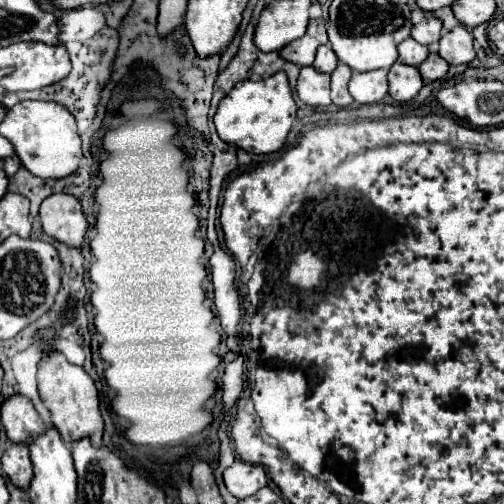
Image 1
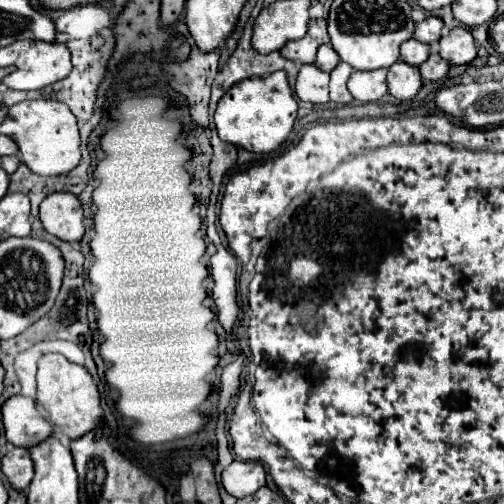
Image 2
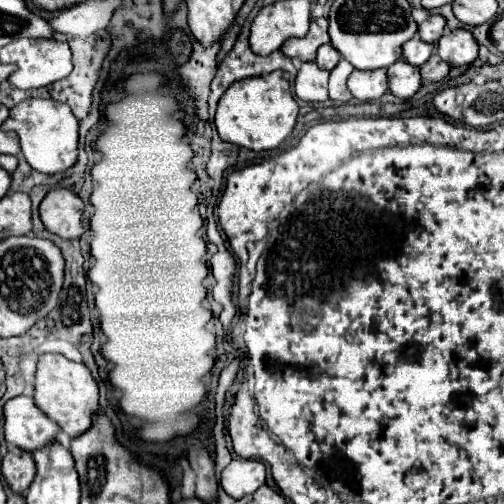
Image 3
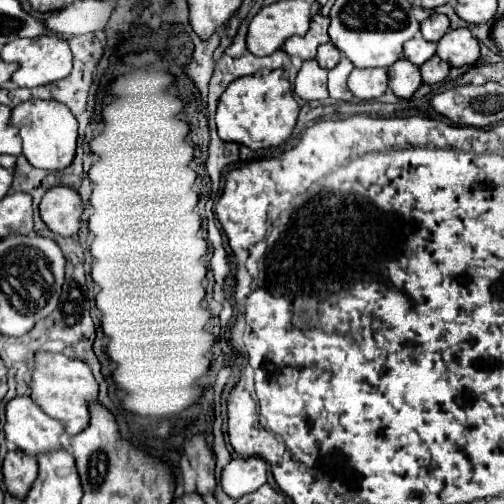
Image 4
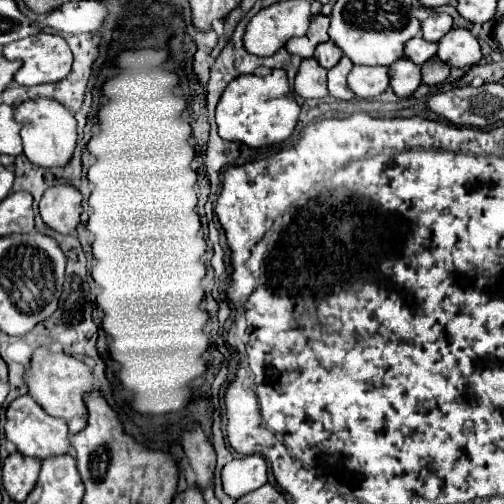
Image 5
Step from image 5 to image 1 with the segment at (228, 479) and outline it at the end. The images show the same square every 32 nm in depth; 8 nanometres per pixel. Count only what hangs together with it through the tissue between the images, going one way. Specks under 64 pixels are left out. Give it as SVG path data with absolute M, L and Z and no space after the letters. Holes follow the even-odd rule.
M236 460L224 470L224 486L232 496L248 498L266 486L266 472L260 464L248 464Z

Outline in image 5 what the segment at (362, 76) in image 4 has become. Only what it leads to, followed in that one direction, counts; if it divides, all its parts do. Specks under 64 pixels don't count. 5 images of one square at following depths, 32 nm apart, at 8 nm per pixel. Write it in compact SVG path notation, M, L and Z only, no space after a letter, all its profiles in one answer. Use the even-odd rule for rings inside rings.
M354 66L348 74L348 86L358 98L376 98L388 88L388 72L384 66Z

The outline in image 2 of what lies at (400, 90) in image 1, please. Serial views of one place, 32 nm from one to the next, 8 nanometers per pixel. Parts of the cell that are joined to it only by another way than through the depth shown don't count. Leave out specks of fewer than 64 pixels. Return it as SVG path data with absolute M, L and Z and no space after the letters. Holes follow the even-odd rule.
M398 60L388 68L388 92L394 98L410 100L418 94L420 86L422 86L422 78L416 66Z

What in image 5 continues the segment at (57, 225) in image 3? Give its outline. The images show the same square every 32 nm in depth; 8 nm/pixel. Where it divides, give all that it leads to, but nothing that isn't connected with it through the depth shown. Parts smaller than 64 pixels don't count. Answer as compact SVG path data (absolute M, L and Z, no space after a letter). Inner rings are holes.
M70 184L52 186L40 200L42 220L60 234L70 234L80 224L82 194Z

